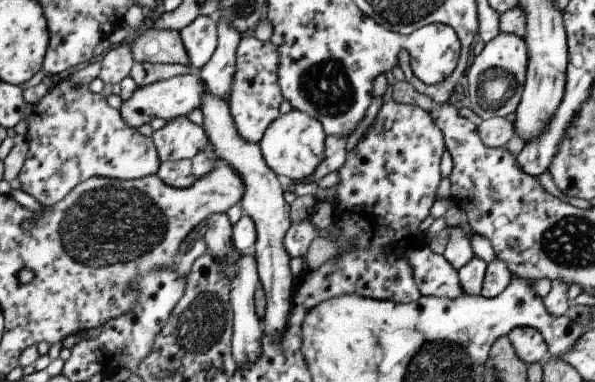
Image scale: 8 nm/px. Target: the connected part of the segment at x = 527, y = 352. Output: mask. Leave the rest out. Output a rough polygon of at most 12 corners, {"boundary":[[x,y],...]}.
{"boundary":[[515,327],[507,338],[527,366],[548,357],[537,329]]}

